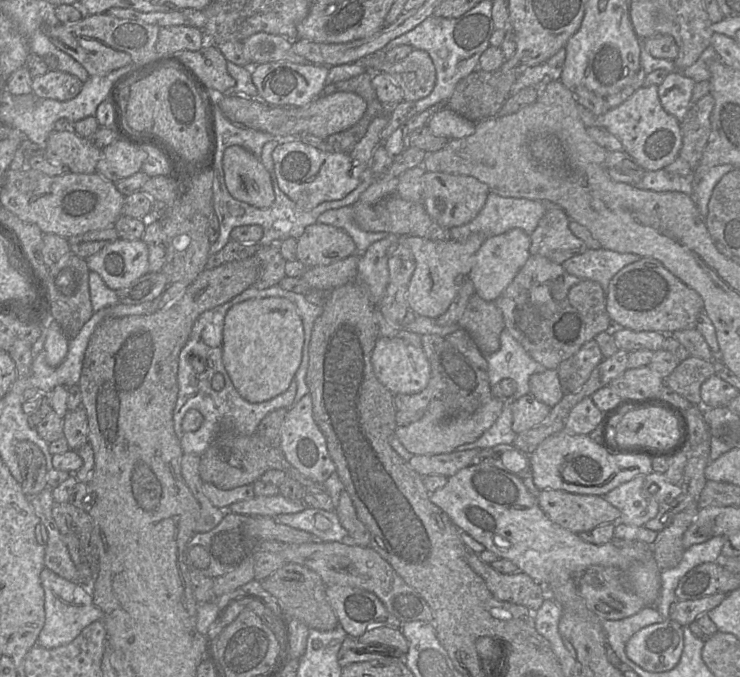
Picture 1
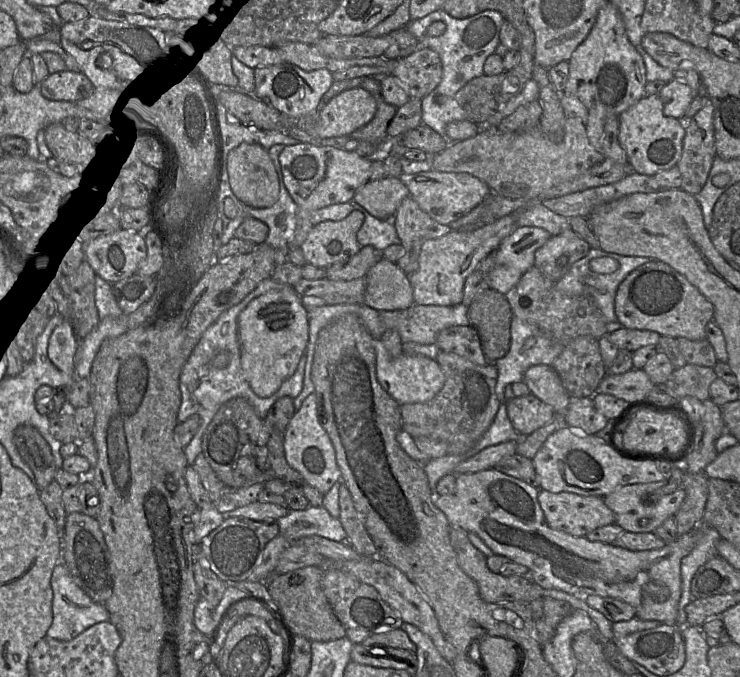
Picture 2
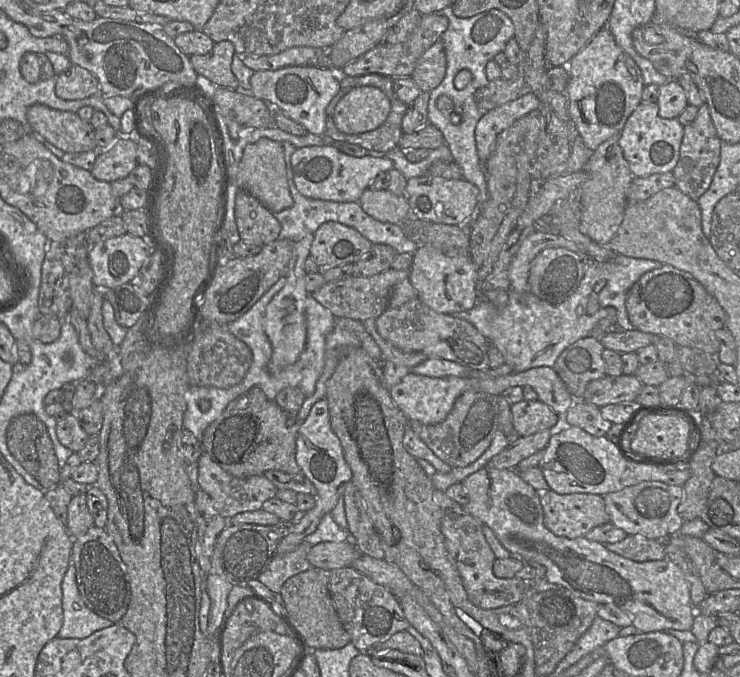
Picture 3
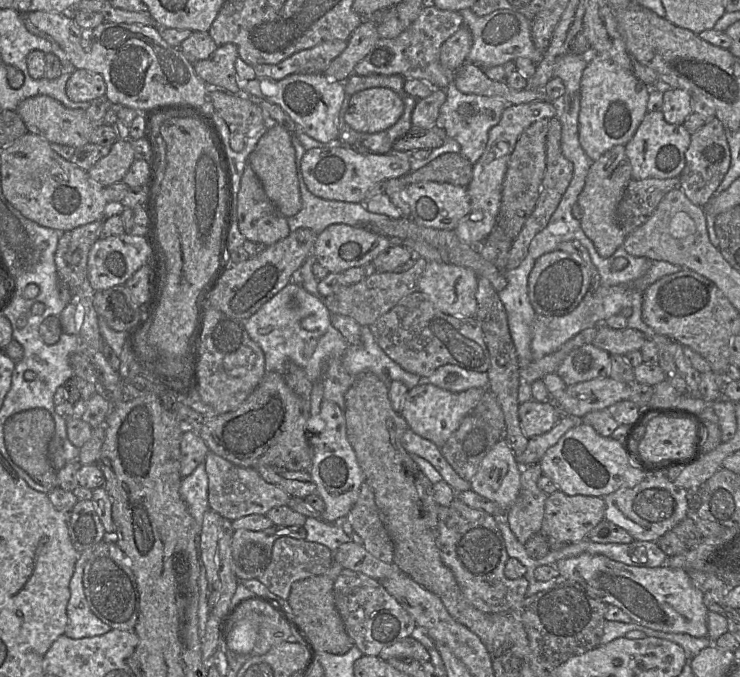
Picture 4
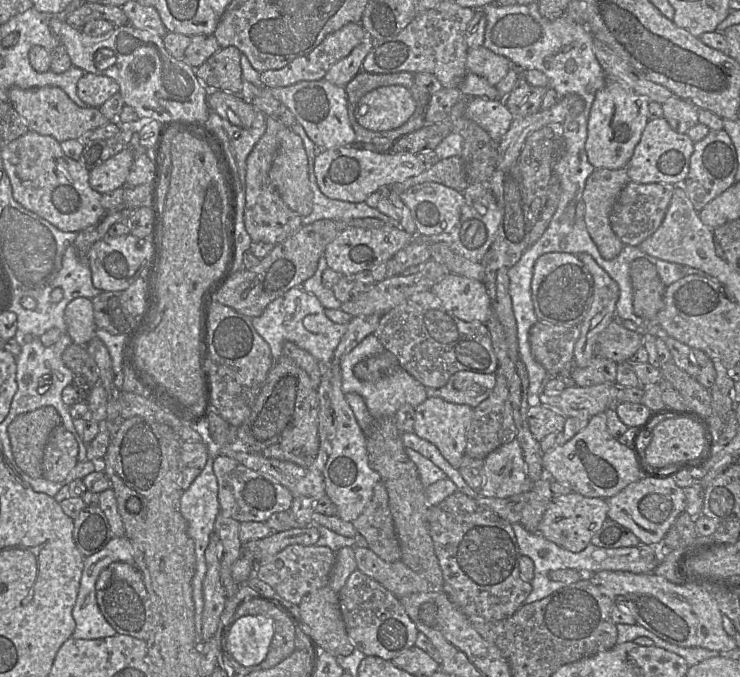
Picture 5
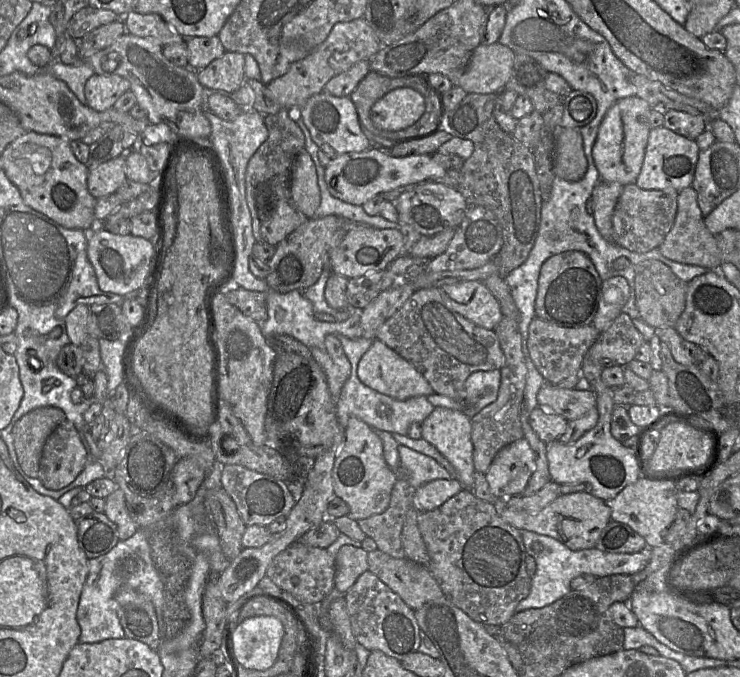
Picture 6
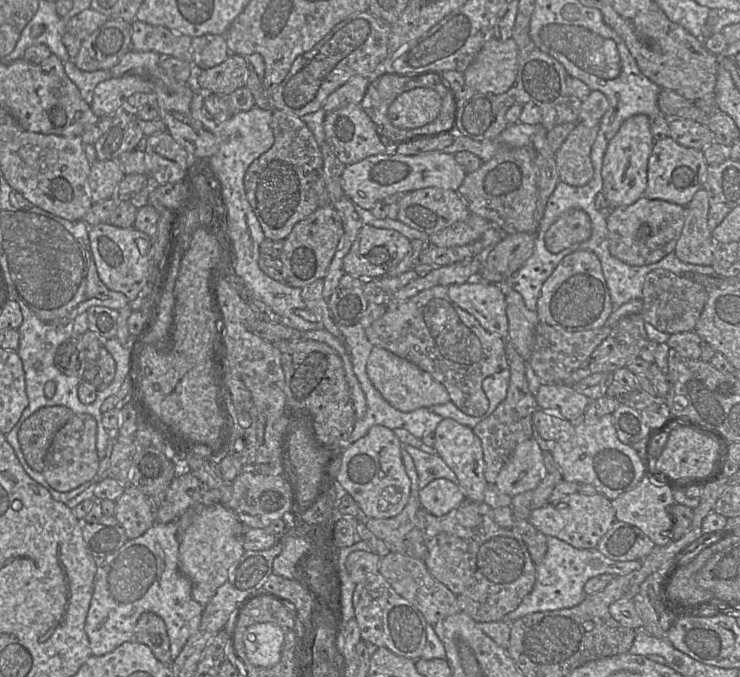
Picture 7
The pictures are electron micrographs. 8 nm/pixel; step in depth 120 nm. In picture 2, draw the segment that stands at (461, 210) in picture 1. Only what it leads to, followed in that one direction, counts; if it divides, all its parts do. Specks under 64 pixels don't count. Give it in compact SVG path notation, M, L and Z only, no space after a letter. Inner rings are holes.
M431 170L407 176L404 183L409 190L410 197L416 201L420 209L442 225L450 225L464 217L491 193L491 189L486 183L467 173Z

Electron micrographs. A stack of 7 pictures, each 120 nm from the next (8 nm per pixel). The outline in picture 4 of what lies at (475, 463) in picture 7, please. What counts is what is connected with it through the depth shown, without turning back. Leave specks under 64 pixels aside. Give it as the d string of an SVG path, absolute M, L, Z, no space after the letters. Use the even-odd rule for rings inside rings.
M418 384L406 393L400 414L416 434L441 448L459 427L464 417L473 412L485 390L470 388L461 392L451 392L433 384Z

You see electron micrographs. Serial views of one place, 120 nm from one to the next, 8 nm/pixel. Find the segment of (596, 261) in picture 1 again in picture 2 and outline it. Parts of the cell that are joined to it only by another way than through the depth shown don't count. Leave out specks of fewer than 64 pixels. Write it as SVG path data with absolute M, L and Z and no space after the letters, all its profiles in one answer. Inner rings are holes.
M591 248L587 256L576 261L568 270L568 272L555 283L555 288L563 295L566 296L589 296L591 297L607 323L617 322L615 314L615 296L617 289L621 282L627 277L629 273L638 268L639 266L651 261L652 259L642 256L623 256L612 252L605 252L601 248ZM600 257L610 257L616 260L619 264L618 269L610 274L599 274L591 269L591 261Z

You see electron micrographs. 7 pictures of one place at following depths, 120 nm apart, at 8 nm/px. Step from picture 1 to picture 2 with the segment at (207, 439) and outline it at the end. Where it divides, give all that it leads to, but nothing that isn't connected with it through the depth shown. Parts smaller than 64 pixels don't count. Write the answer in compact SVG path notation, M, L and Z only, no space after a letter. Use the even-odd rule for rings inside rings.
M242 302L237 307L230 308L220 315L220 317L207 328L203 333L198 344L192 351L189 359L183 366L180 375L181 405L178 412L177 424L182 424L192 415L200 418L200 425L192 438L191 442L184 448L188 465L193 466L199 454L202 453L202 438L209 424L218 412L220 407L231 399L237 397L246 398L253 406L258 417L264 419L278 401L278 399L289 396L295 399L301 392L304 382L305 367L307 363L306 348L303 351L300 362L294 374L287 378L279 390L267 398L257 396L251 389L248 381L245 379L240 361L240 342L238 338L238 316L247 307L249 302ZM220 352L228 352L230 361L224 368L212 366L212 360Z

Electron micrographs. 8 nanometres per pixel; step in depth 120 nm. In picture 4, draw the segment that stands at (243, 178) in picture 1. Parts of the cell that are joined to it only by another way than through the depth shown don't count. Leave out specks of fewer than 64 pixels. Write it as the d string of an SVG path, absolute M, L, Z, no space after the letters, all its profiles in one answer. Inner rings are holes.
M279 124L268 128L248 158L264 191L279 212L286 218L296 215L302 207L299 183L296 175L296 153L292 134Z

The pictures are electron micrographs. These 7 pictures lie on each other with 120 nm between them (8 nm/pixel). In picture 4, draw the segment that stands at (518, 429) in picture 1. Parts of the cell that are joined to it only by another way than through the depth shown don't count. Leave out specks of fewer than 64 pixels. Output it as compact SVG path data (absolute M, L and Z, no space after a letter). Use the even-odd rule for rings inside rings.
M533 399L520 403L518 414L521 428L529 439L550 431L564 415L552 400Z

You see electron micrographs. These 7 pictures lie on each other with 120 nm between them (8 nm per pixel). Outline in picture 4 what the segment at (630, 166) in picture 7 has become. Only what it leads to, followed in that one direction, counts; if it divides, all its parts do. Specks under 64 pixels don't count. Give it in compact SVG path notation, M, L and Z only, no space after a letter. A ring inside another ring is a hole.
M596 54L589 56L580 83L580 111L578 117L579 142L587 156L594 162L617 145L625 146L635 134L647 113L647 100L651 88L634 74L612 61Z

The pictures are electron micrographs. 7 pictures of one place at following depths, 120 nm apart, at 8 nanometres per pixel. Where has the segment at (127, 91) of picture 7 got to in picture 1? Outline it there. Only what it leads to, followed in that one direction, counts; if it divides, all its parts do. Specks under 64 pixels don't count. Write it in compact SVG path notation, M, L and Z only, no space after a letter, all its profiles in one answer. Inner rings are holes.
M49 70L32 79L32 92L40 99L67 101L76 97L82 86L83 82L76 76L59 70Z

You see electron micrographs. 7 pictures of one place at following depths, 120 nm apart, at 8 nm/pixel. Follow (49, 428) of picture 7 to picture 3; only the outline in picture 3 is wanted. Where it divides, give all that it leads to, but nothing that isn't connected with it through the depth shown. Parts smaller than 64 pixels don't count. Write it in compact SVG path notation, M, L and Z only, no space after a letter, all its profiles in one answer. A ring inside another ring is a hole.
M34 413L14 416L6 429L6 442L12 456L44 489L60 483L60 467L45 423Z

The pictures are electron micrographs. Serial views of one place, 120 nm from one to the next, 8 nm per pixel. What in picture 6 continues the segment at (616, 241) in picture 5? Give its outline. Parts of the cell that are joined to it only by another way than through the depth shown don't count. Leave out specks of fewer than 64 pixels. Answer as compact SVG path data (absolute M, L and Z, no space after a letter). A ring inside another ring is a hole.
M600 180L590 197L593 202L592 216L595 225L602 237L609 243L615 243L612 216L623 187L618 182Z

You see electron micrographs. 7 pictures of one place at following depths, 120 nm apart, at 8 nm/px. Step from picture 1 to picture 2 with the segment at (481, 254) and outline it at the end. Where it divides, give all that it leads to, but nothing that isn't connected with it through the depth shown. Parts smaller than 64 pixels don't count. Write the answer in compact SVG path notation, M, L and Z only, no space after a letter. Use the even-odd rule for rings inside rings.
M517 227L509 236L504 238L495 250L495 266L487 277L488 287L502 294L506 294L514 288L522 275L534 266L535 252L552 235L539 227Z

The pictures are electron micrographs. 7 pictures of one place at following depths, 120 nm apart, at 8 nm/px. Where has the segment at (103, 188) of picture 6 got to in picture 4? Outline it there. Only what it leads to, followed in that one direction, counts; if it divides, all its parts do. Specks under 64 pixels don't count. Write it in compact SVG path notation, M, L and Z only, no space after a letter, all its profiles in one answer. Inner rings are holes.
M117 139L109 153L99 159L87 172L90 178L103 187L123 181L135 160L130 139Z

